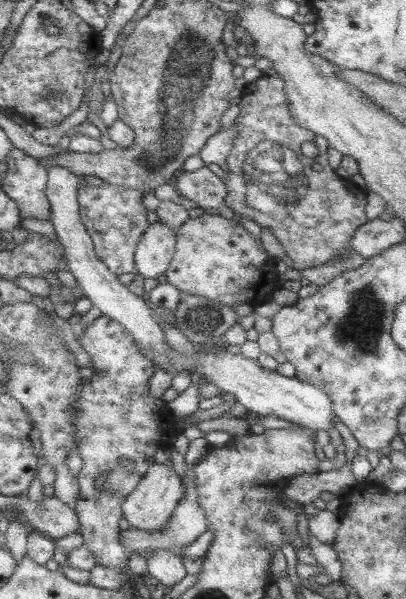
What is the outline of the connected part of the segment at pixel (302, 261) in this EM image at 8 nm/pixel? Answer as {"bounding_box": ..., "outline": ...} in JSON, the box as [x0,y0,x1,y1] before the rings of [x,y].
{"bounding_box":[208,74,367,270],"outline":[[[263,74],[256,81],[246,83],[244,88],[241,90],[241,97],[237,107],[239,109],[239,115],[234,120],[237,136],[235,136],[235,139],[233,140],[229,155],[227,155],[227,157],[222,161],[221,165],[208,165],[208,168],[211,169],[211,171],[214,171],[225,185],[225,206],[230,207],[231,211],[235,215],[252,219],[260,227],[270,229],[279,245],[283,248],[283,253],[285,253],[285,255],[287,255],[287,257],[289,257],[289,259],[293,262],[292,268],[295,270],[307,269],[315,267],[316,265],[321,265],[333,259],[335,255],[343,253],[345,249],[348,249],[348,243],[352,238],[355,229],[367,221],[363,211],[366,203],[365,191],[356,186],[351,180],[341,178],[335,174],[334,169],[327,163],[326,149],[328,147],[328,143],[325,138],[315,135],[315,133],[311,133],[311,131],[307,131],[307,129],[303,129],[291,121],[291,115],[289,114],[289,111],[287,111],[287,104],[284,102],[283,81],[281,78],[275,77],[275,75],[269,77]]]}

